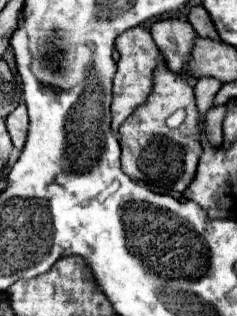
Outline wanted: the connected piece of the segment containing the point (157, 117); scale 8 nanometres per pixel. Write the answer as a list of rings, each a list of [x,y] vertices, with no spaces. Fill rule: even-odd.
[[[158,62],[154,70],[154,88],[144,106],[136,108],[132,116],[120,126],[120,146],[122,146],[122,170],[132,180],[144,182],[154,192],[184,192],[194,174],[198,160],[202,156],[200,136],[200,114],[194,100],[194,90],[186,78],[174,74],[166,62]],[[178,108],[186,110],[186,118],[178,128],[168,128],[166,118]]]

